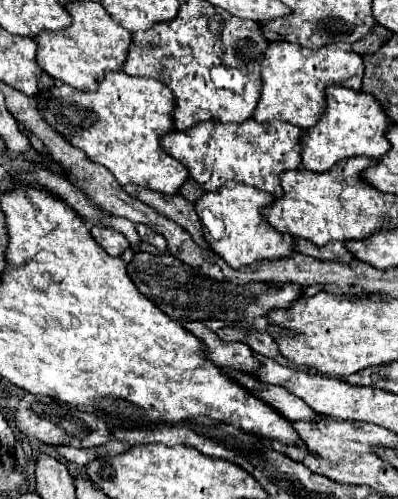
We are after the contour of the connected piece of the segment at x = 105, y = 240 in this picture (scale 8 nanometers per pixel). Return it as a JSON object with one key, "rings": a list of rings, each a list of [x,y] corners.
{"rings":[[[92,226],[92,236],[94,236],[94,240],[96,240],[110,256],[122,256],[124,250],[130,248],[128,240],[126,240],[120,232],[116,232],[116,230],[112,230],[112,228]]]}

